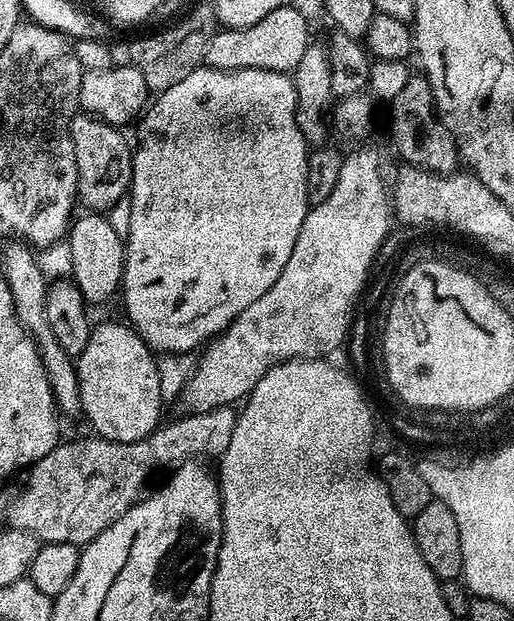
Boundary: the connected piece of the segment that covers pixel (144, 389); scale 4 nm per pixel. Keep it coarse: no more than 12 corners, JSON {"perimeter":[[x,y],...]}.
{"perimeter":[[95,323],[76,358],[81,415],[103,440],[159,427],[155,353]]}

